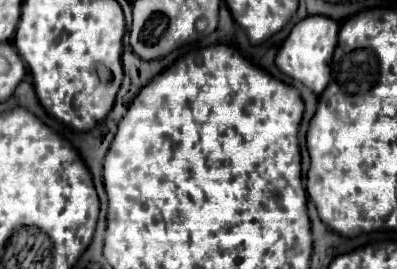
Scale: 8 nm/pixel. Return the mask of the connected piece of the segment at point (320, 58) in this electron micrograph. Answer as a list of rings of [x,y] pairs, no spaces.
[[[308,16],[302,22],[298,22],[292,28],[290,36],[284,40],[284,44],[276,56],[276,66],[290,78],[308,86],[314,94],[320,94],[330,80],[328,64],[332,60],[336,40],[338,40],[338,22],[336,20],[326,18],[326,16]]]

